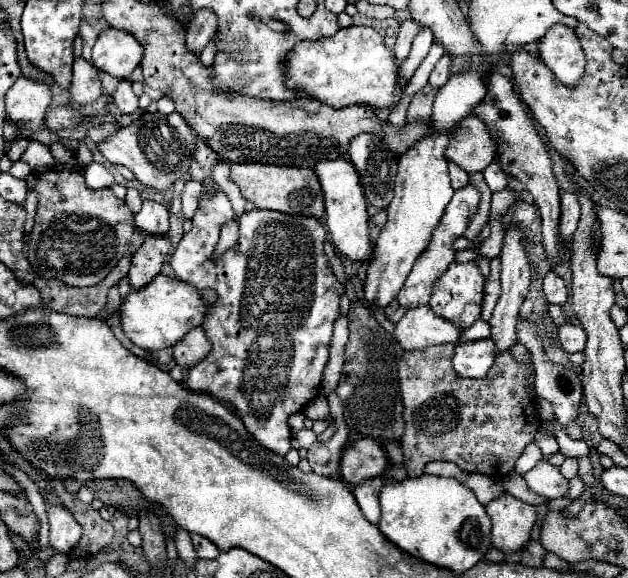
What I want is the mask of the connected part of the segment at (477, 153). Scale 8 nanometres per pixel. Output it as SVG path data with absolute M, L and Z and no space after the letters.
M470 116L450 132L444 156L468 174L484 172L484 168L496 158L496 146L492 146L492 138L488 138L488 130L484 130L480 118Z

